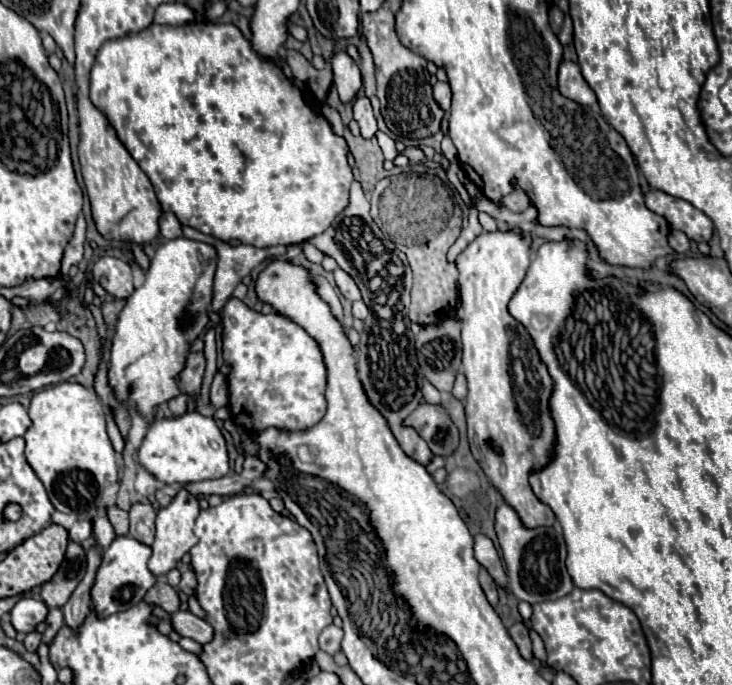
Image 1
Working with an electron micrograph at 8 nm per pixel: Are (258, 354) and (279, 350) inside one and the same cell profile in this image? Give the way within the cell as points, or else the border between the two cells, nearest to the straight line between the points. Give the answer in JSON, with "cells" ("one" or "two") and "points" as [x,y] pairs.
{"cells":"one","points":[[277,362]]}

